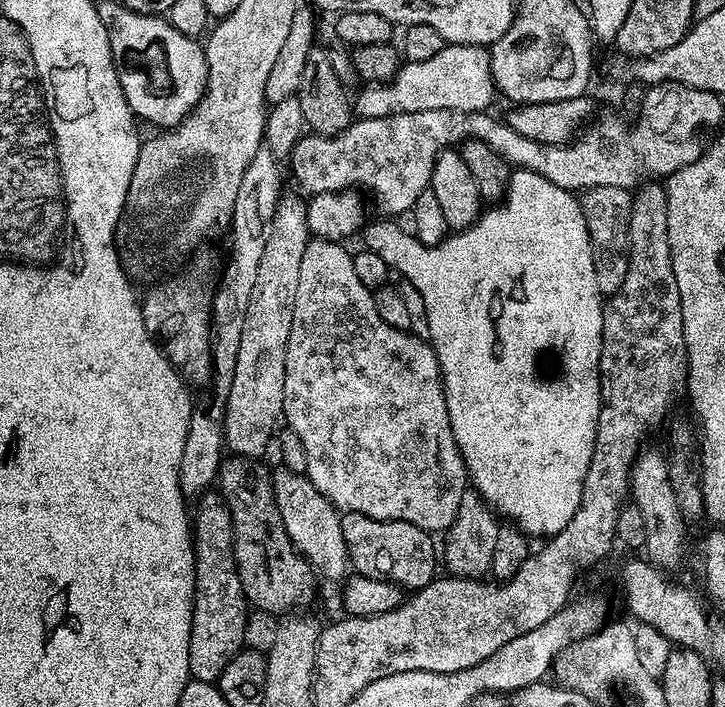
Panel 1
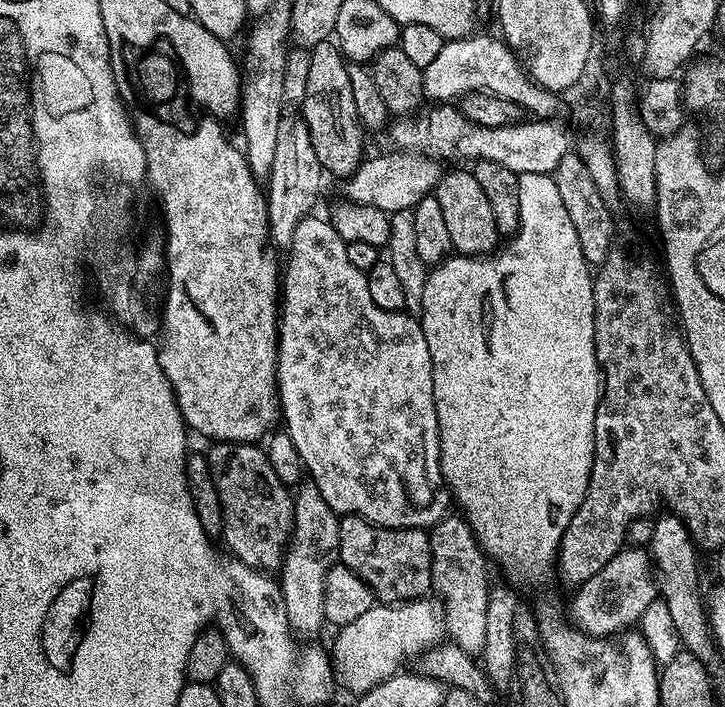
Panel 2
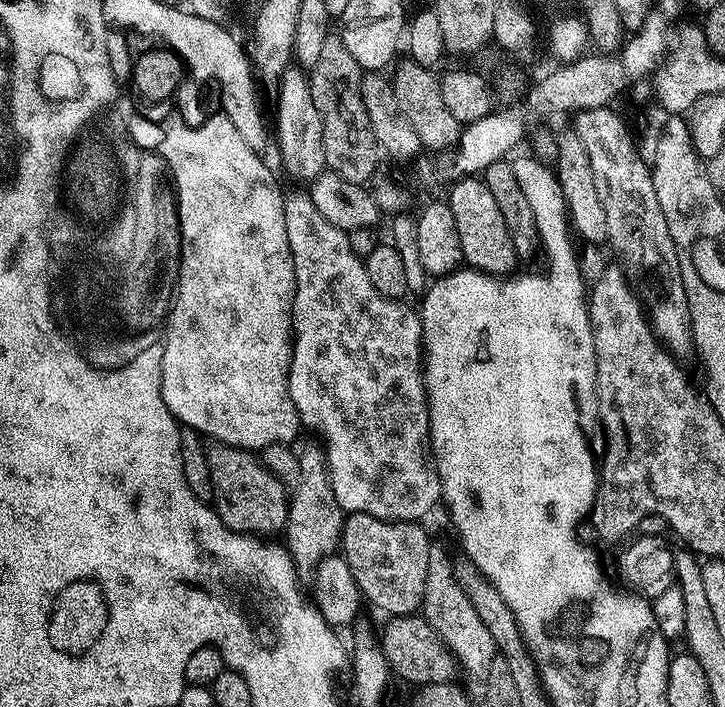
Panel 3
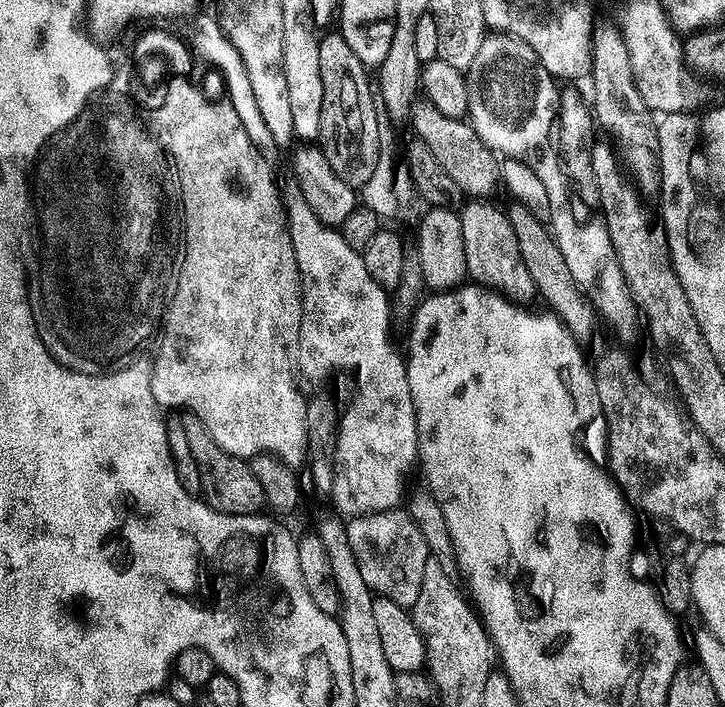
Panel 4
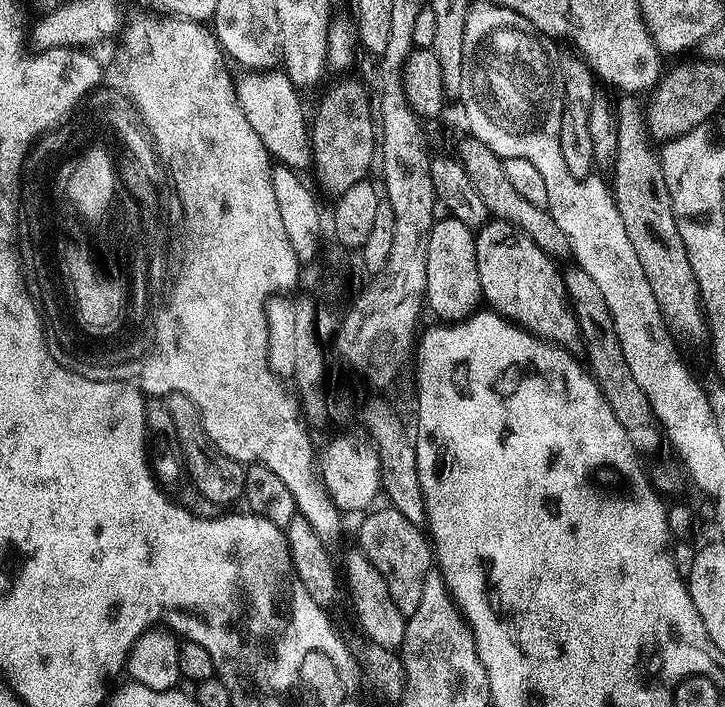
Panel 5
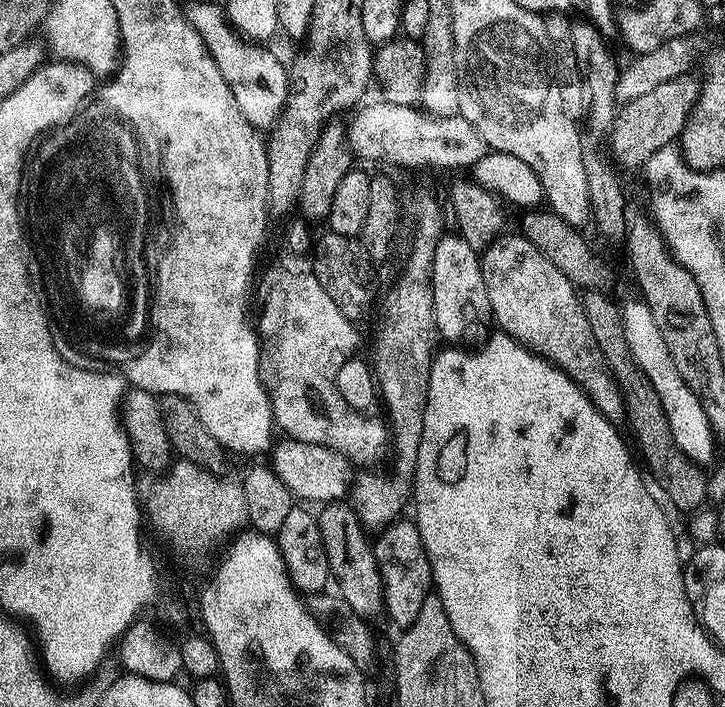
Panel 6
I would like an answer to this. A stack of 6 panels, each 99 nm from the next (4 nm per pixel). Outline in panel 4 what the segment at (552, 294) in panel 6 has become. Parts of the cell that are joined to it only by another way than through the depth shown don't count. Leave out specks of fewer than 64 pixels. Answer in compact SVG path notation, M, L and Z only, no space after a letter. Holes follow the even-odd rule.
M476 198L459 209L468 276L508 300L521 306L527 305L527 300L535 301L538 296L534 278L530 278L530 270L526 270L526 262L522 260L522 250L518 248L518 238L514 238L514 226L510 226L507 211L488 203L492 202Z

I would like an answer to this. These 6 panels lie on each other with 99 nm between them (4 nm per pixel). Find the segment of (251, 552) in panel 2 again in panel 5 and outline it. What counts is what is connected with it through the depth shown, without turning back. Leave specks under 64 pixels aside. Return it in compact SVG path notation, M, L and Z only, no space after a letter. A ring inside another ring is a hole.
M174 392L167 396L166 403L174 418L174 427L178 430L178 442L180 449L184 451L186 476L190 484L212 504L232 504L235 500L239 501L244 494L245 465L222 454L212 445L212 440L204 429L198 406L186 394Z

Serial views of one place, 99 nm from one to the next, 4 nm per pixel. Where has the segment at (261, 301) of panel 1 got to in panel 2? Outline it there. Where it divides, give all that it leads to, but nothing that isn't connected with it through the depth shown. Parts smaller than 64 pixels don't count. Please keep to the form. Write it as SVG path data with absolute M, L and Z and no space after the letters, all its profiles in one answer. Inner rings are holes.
M296 114L285 115L284 121L278 126L272 173L266 178L268 239L277 249L291 249L294 230L298 230L298 222L305 220L315 209L312 207L320 196L320 183L324 178L326 172L314 152L314 142L308 133L307 122Z

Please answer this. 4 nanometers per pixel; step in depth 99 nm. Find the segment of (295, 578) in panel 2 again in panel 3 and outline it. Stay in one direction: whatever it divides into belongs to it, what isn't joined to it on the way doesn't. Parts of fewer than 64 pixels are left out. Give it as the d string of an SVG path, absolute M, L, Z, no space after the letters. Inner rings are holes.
M317 441L306 443L297 453L301 467L297 485L289 493L287 522L284 527L285 548L292 556L293 563L301 571L309 571L322 557L331 555L339 545L343 532L344 511L334 497L329 480L328 455Z

